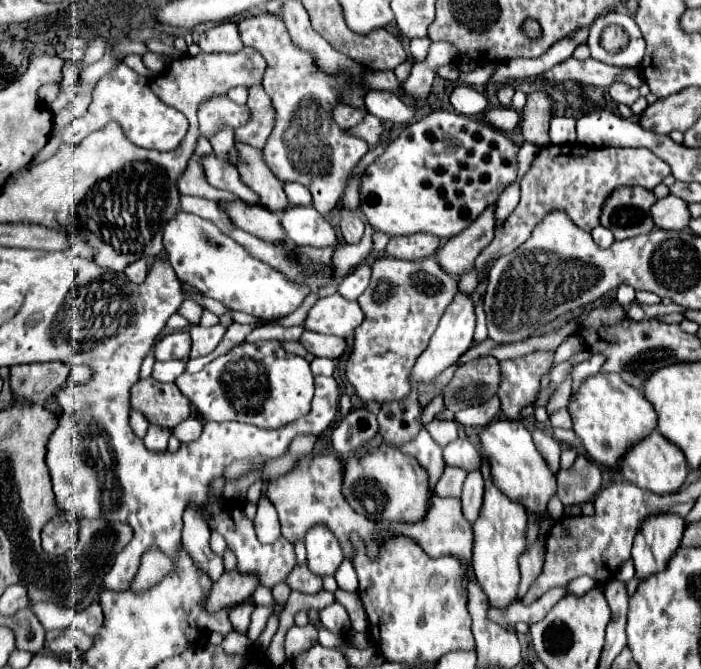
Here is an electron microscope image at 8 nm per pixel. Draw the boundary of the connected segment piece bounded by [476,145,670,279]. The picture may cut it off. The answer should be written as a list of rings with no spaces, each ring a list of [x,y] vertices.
[[[548,145],[538,151],[530,171],[522,179],[522,197],[502,229],[496,229],[492,243],[476,257],[476,269],[482,279],[484,265],[490,257],[502,257],[518,249],[530,235],[542,217],[554,209],[564,209],[568,217],[584,231],[592,231],[600,225],[600,209],[606,197],[620,185],[642,185],[654,189],[662,179],[670,175],[668,163],[650,153],[648,149],[592,149],[584,145]]]

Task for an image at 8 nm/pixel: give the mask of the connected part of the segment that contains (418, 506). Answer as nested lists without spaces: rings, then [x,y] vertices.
[[[382,445],[360,455],[346,459],[344,471],[344,495],[356,513],[370,521],[394,521],[394,523],[416,523],[426,517],[432,489],[428,485],[428,473],[422,465],[416,465],[412,457],[404,455],[392,445]]]

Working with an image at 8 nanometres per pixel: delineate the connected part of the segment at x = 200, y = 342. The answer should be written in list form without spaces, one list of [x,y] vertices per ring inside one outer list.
[[[192,325],[190,335],[192,335],[192,349],[190,349],[190,359],[208,355],[214,351],[214,347],[220,343],[226,327],[214,325],[214,327],[202,327],[202,325]]]

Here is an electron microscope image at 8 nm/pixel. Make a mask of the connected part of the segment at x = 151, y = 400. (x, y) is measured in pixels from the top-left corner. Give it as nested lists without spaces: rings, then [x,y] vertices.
[[[154,377],[142,379],[132,387],[132,409],[140,411],[148,423],[168,427],[168,431],[192,415],[188,397],[174,383],[160,383]]]

